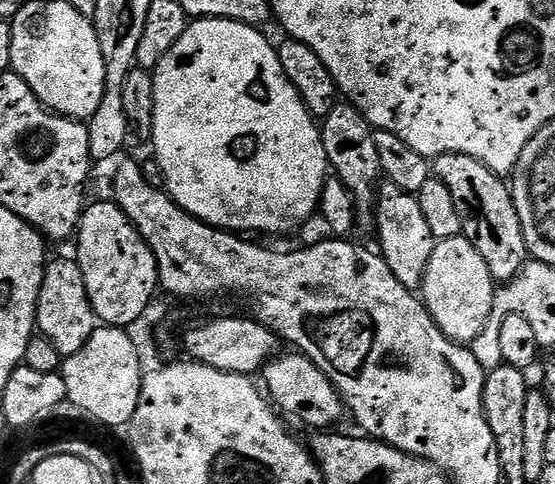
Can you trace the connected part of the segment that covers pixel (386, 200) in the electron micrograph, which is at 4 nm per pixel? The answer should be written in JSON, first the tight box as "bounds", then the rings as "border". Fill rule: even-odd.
{"bounds":[374,183,437,290],"border":[[[391,183],[381,184],[374,197],[374,225],[377,228],[376,237],[380,240],[380,256],[388,264],[390,271],[394,271],[398,283],[415,290],[416,284],[428,273],[430,255],[437,242],[426,223],[417,194],[408,193]]]}

